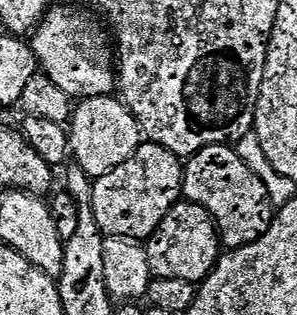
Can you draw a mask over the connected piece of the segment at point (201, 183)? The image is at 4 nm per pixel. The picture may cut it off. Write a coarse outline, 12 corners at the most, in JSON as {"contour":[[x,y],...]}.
{"contour":[[231,150],[183,163],[182,194],[210,212],[224,248],[274,217],[268,186]]}

